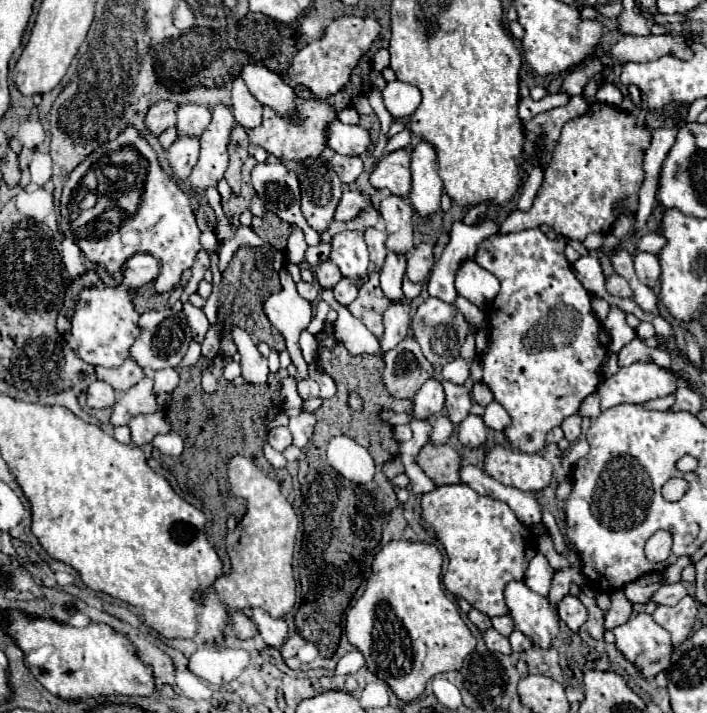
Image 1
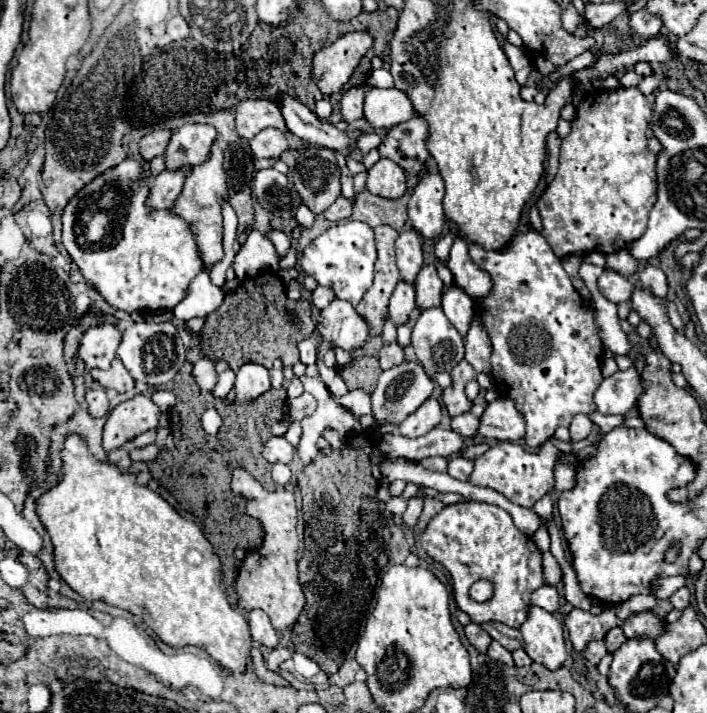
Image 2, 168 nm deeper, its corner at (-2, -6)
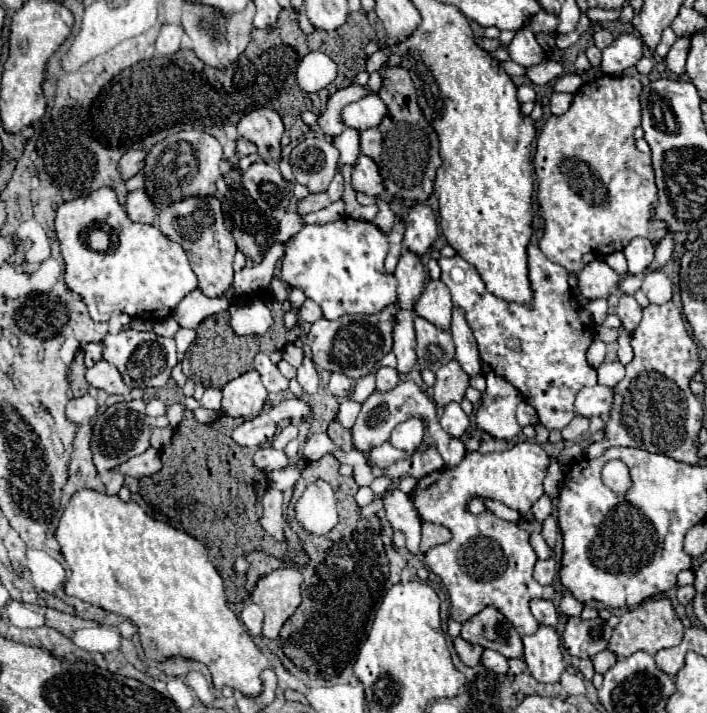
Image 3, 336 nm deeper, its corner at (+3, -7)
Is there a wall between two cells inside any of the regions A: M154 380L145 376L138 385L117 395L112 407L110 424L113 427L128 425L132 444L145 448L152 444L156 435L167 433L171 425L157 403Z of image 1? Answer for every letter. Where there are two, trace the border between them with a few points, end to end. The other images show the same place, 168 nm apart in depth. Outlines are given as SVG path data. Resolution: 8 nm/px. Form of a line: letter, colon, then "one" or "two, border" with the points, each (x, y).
A: two, border (162, 411), (138, 414), (128, 424)

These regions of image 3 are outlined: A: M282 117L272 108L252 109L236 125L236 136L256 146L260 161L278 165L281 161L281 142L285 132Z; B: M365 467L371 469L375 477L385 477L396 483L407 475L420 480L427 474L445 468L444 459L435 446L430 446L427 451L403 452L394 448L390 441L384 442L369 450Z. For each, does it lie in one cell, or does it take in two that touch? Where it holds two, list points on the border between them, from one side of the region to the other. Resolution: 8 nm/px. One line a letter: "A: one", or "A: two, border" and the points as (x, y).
A: one
B: two, border (411, 454), (382, 468), (375, 465), (371, 469)

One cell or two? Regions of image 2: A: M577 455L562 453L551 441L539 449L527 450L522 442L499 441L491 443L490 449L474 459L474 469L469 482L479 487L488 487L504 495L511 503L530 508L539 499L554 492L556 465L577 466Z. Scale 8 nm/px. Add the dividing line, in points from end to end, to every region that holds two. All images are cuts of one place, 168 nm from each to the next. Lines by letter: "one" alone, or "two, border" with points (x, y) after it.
A: one

